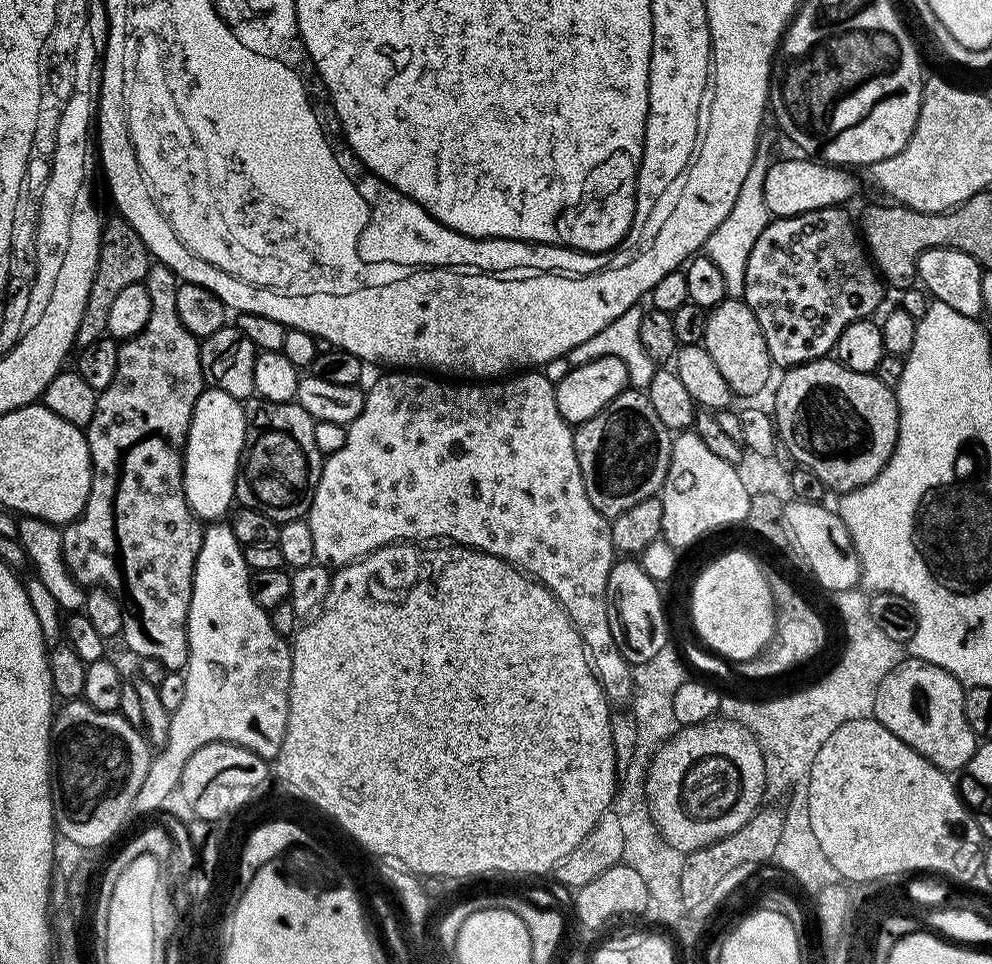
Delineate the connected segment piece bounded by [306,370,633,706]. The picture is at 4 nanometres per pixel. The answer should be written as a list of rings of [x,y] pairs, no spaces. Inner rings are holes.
[[[388,370],[385,373],[385,376],[380,376],[373,382],[372,389],[369,387],[365,391],[362,414],[358,414],[358,418],[354,418],[351,424],[347,425],[348,433],[342,450],[338,450],[338,454],[330,454],[321,463],[320,477],[306,517],[310,530],[314,533],[316,563],[323,564],[329,570],[345,568],[347,564],[369,556],[371,552],[385,548],[388,544],[401,542],[451,542],[456,546],[477,548],[480,552],[502,558],[513,568],[519,568],[521,572],[539,580],[545,588],[551,590],[554,598],[566,610],[570,622],[574,622],[604,695],[613,705],[627,705],[633,699],[633,665],[629,664],[622,650],[618,650],[614,634],[610,634],[606,610],[606,582],[610,578],[614,563],[612,526],[609,517],[594,510],[594,502],[586,498],[586,486],[582,482],[582,470],[578,466],[574,428],[573,425],[567,424],[562,414],[558,414],[555,384],[544,377],[543,371],[540,370],[524,370],[507,378],[493,379],[491,382],[449,382],[420,370]]]

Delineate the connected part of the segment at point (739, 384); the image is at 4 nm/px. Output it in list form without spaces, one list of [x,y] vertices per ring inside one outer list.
[[[725,298],[711,309],[706,322],[706,334],[702,341],[704,348],[710,350],[710,358],[718,365],[722,378],[726,378],[730,390],[737,397],[756,396],[768,384],[774,365],[766,350],[766,338],[754,310],[740,298]]]

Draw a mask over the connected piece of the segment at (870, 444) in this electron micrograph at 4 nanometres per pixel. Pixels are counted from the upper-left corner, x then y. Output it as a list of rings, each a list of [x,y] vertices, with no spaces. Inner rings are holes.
[[[825,358],[823,360],[811,360],[805,364],[795,364],[792,368],[783,373],[780,385],[776,388],[776,412],[774,411],[774,423],[778,433],[778,440],[786,444],[787,450],[799,464],[799,467],[809,468],[818,478],[822,478],[825,489],[836,491],[836,494],[852,492],[855,488],[861,488],[869,484],[874,477],[890,462],[890,458],[896,449],[898,442],[898,430],[900,429],[900,411],[896,405],[896,394],[891,387],[888,387],[871,372],[859,372],[850,370],[835,358]]]

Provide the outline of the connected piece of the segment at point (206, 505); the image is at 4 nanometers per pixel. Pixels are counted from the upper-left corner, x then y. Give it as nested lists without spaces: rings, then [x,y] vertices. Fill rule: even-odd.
[[[208,388],[201,392],[192,411],[188,441],[184,447],[184,497],[201,522],[220,522],[229,515],[236,500],[236,475],[240,473],[240,455],[244,449],[244,435],[248,432],[245,405],[222,394],[222,390]]]

